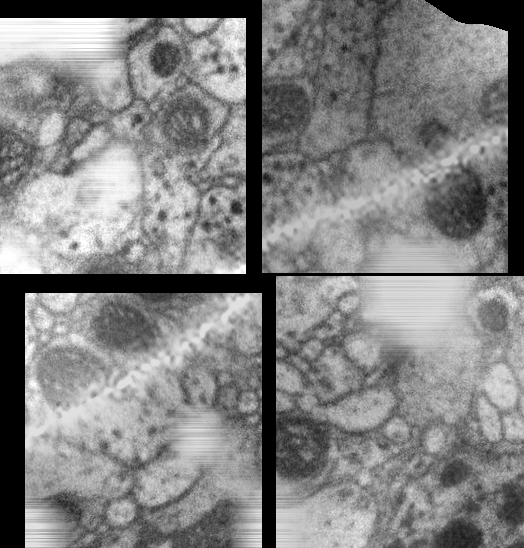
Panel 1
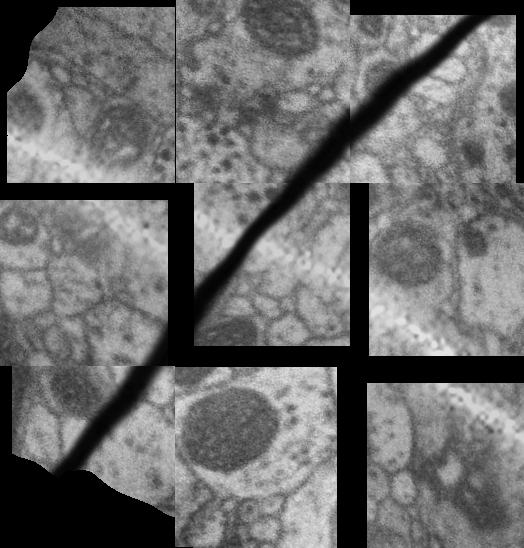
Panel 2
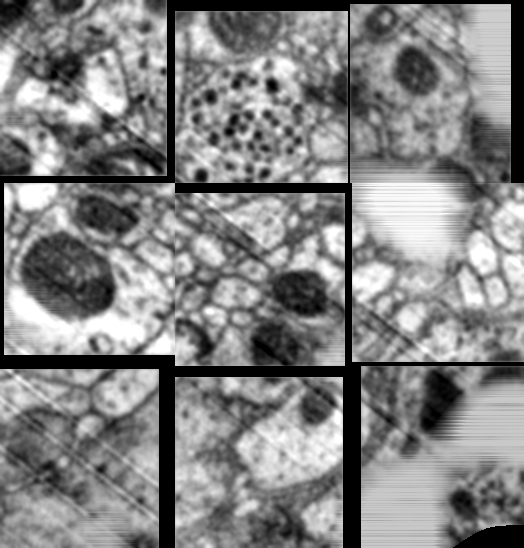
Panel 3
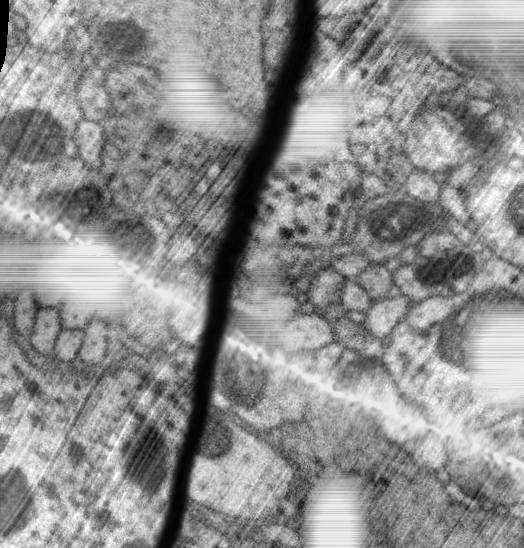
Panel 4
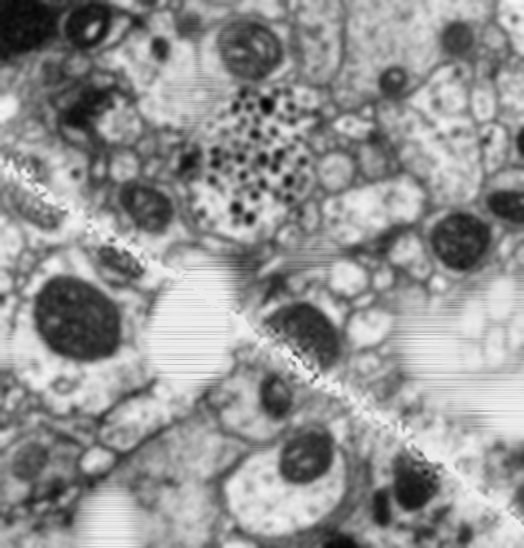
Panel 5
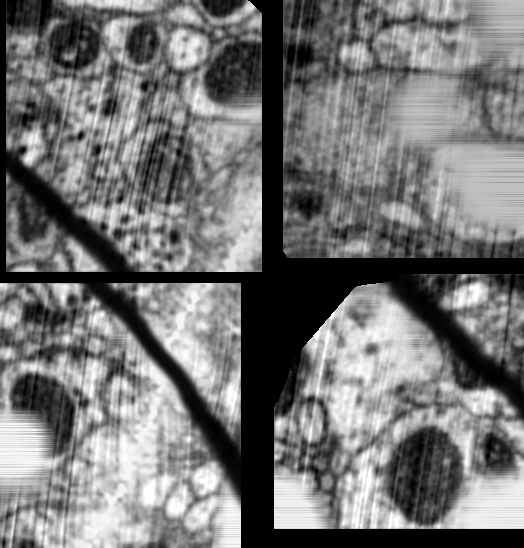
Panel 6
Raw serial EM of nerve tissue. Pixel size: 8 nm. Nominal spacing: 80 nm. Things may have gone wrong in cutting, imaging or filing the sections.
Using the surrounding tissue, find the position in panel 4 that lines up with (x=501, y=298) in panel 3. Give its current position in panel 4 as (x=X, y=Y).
(x=61, y=353)

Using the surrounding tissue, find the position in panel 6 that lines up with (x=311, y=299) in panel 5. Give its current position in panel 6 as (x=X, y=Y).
(x=71, y=386)

